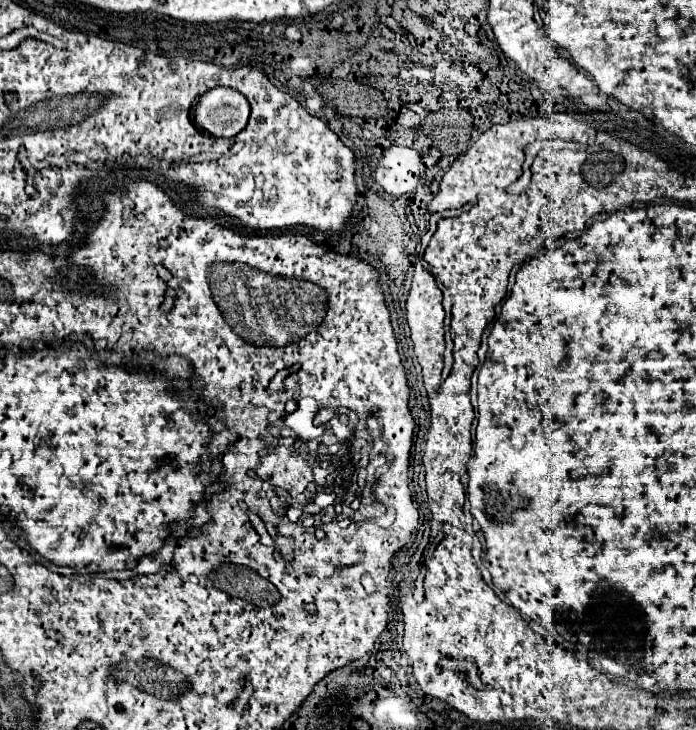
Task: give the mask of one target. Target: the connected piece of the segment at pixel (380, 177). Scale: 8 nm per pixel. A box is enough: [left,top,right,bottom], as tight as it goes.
[375,146,423,196]

